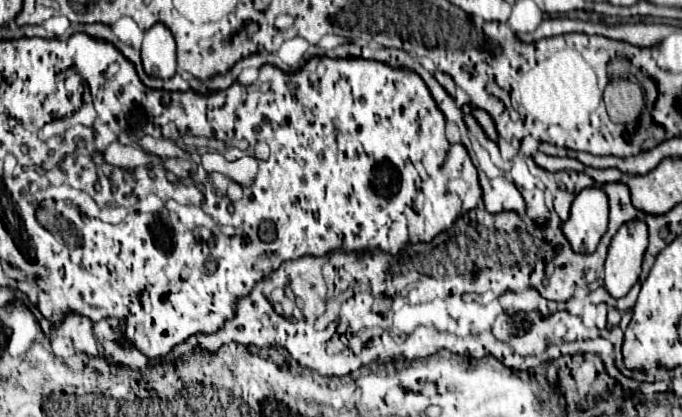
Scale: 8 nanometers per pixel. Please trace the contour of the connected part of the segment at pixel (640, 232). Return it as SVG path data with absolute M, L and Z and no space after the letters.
M628 221L612 237L604 263L604 287L612 297L624 297L638 281L646 245L648 227L644 221Z

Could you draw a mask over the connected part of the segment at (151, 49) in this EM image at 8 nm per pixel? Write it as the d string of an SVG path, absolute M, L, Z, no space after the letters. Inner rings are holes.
M162 23L144 31L140 57L142 67L150 77L170 79L176 73L176 43Z

